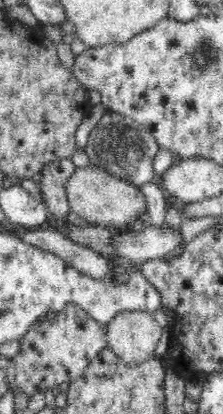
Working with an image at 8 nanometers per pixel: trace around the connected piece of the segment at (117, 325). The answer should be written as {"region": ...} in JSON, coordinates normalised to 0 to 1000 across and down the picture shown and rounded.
{"region":[[[570,749],[525,758],[471,795],[480,838],[578,879],[691,862],[726,804],[686,758]]]}

